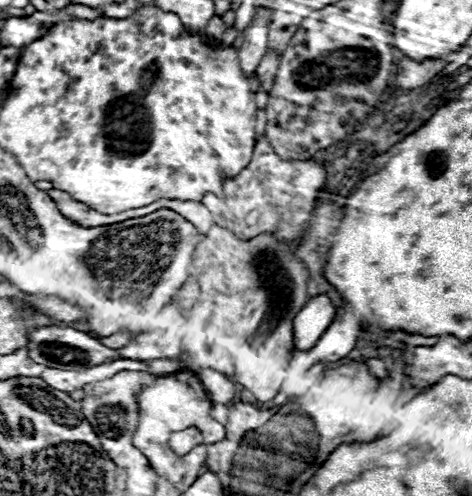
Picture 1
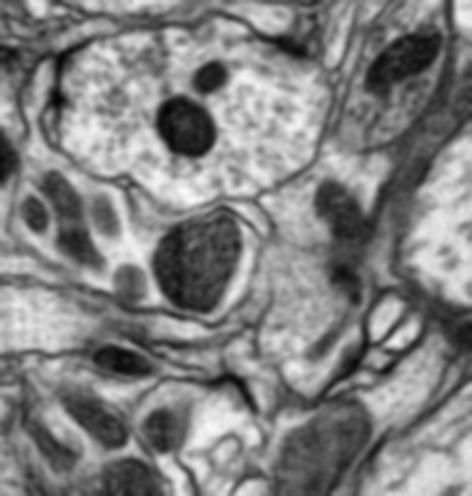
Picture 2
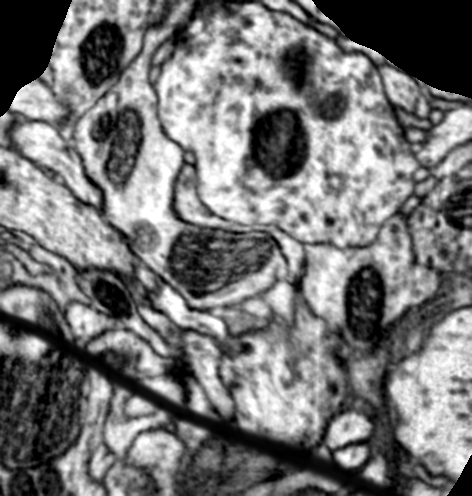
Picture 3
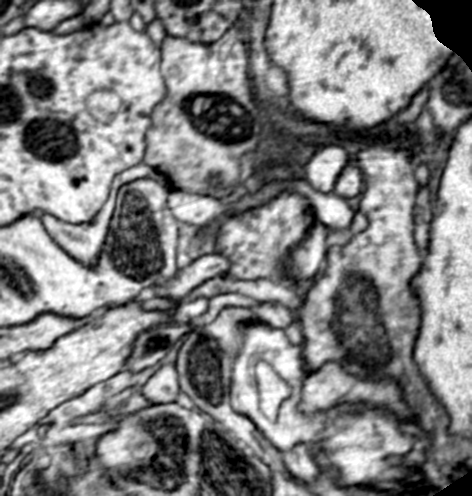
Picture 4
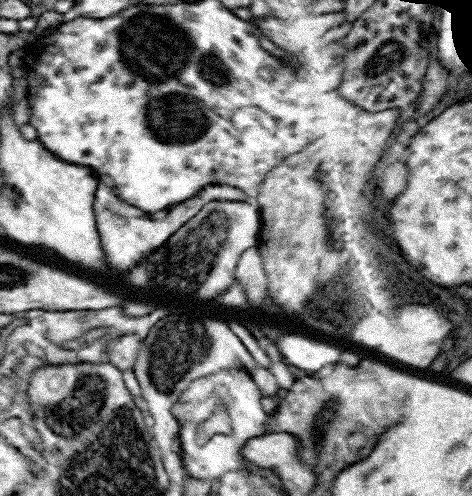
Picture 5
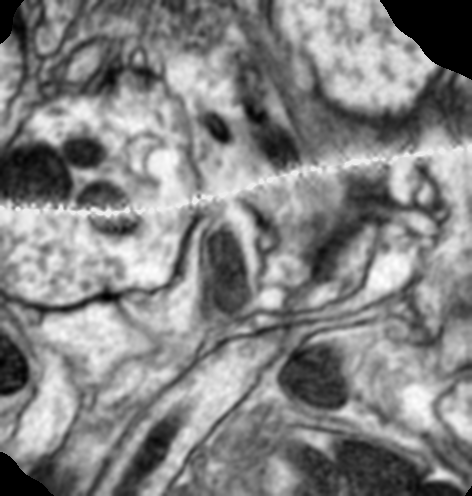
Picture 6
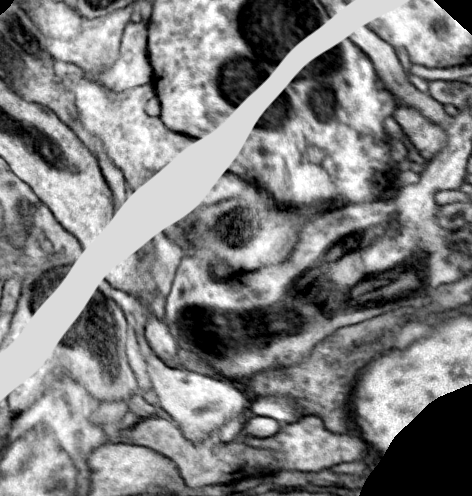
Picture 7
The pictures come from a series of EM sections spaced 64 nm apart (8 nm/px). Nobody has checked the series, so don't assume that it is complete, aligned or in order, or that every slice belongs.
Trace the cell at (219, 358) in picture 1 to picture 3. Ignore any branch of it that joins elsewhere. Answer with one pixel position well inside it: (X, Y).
(200, 350)

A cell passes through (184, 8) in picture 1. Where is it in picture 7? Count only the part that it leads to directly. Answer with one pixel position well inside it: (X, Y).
(428, 140)

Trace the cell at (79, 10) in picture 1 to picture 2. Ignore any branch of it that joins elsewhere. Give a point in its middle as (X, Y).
(136, 22)

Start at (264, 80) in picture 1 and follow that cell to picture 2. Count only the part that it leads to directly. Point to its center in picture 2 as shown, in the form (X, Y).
(351, 59)

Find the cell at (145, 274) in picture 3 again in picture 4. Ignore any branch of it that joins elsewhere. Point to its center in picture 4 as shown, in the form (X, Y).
(162, 303)

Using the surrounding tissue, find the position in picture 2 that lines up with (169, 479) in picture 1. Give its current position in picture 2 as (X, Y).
(208, 489)

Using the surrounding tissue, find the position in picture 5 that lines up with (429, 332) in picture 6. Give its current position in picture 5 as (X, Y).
(282, 423)

